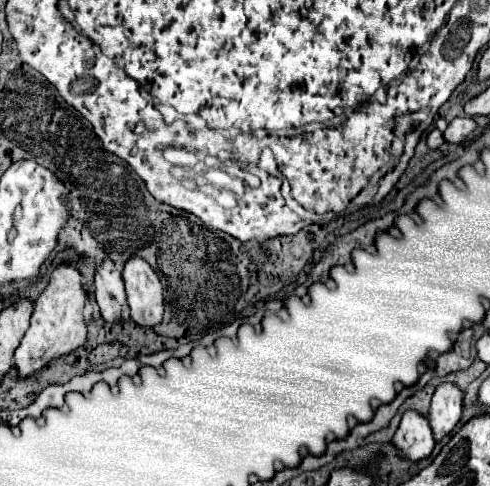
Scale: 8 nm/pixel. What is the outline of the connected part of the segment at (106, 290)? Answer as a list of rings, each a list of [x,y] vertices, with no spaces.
[[[101,263],[95,273],[95,297],[101,309],[101,315],[107,323],[121,319],[127,305],[127,295],[121,279],[121,271],[113,263]]]

